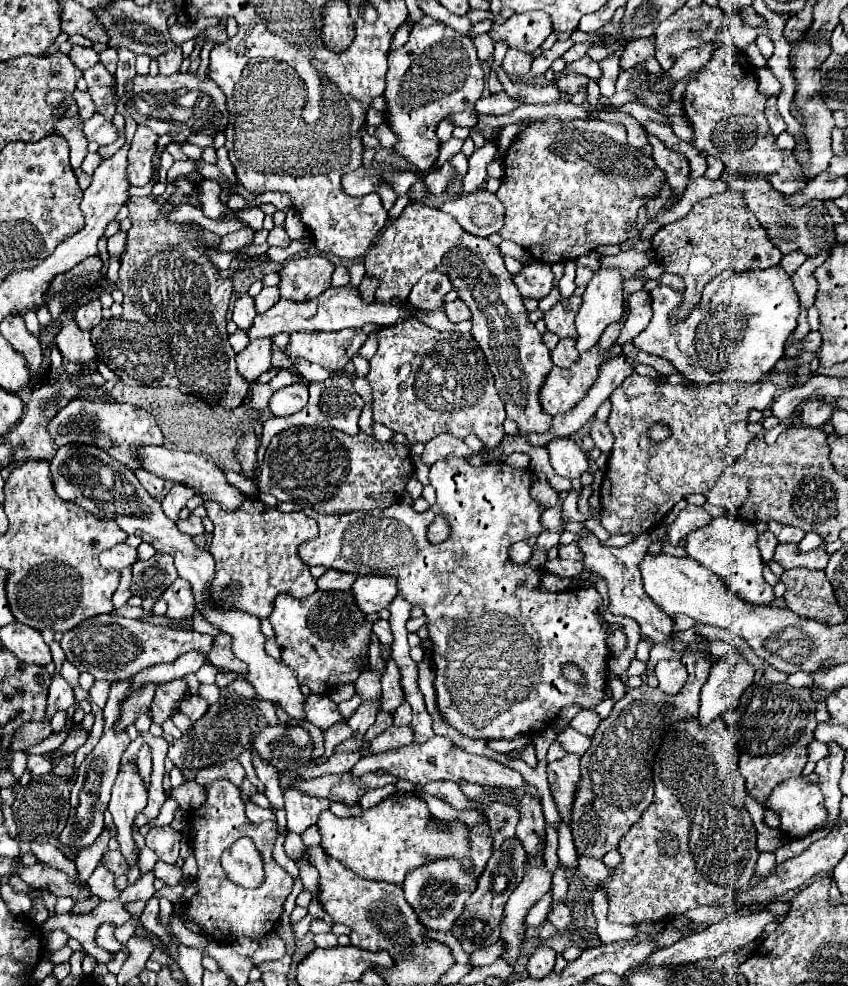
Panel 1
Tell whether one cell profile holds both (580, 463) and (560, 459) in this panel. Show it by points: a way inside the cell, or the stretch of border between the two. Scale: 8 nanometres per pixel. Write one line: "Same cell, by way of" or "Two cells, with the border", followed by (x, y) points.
Same cell, by way of (567, 452)

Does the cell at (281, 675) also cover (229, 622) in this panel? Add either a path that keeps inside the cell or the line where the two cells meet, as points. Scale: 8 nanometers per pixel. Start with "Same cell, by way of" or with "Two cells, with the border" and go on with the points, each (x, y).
Same cell, by way of (252, 653)

